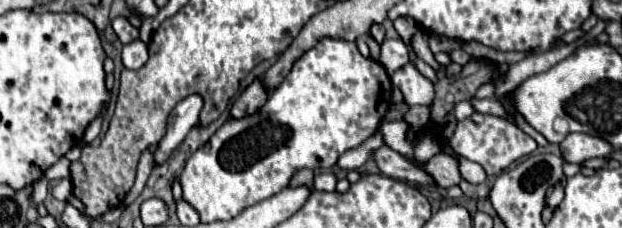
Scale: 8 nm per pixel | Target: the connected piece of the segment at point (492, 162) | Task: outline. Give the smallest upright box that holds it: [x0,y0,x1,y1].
[442,113,538,175]

